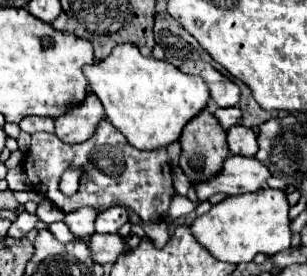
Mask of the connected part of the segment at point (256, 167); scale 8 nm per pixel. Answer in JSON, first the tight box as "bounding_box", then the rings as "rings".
{"bounding_box":[195,155,269,201],"rings":[[[231,155],[225,159],[223,171],[219,175],[215,175],[207,183],[195,185],[195,189],[199,201],[205,201],[213,193],[225,193],[227,197],[233,197],[263,189],[269,177],[269,169],[255,157]]]}

